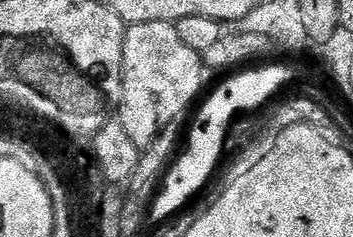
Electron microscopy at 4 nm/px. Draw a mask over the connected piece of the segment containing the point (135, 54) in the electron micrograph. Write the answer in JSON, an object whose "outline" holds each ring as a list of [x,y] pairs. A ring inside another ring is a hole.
{"outline":[[[140,22],[127,27],[124,38],[124,90],[116,120],[124,126],[128,138],[136,142],[139,150],[152,146],[160,130],[168,126],[168,122],[181,121],[190,103],[203,95],[202,74],[203,57],[196,50],[184,46],[174,24]]]}

